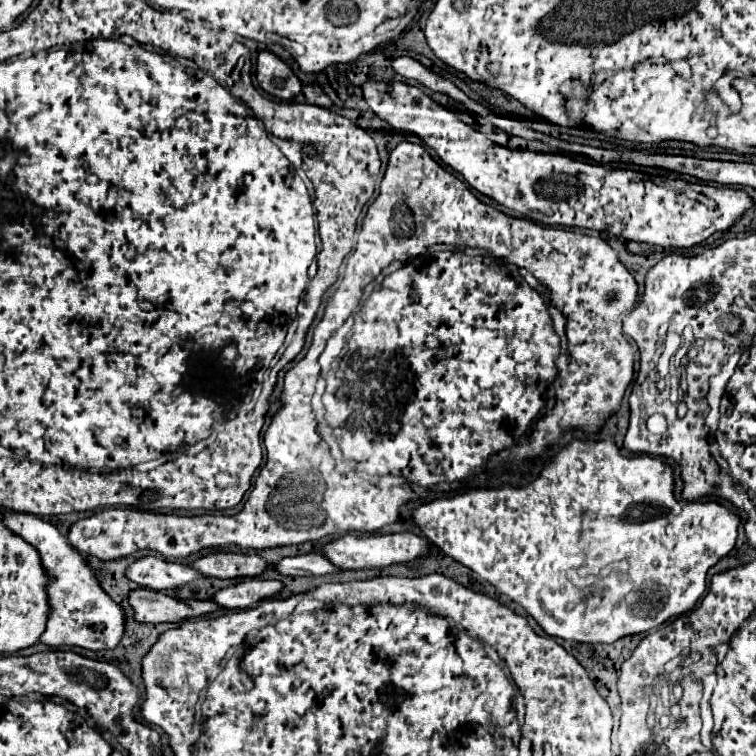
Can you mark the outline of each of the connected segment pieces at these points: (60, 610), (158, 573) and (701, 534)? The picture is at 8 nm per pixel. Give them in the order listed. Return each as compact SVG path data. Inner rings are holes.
M9 511L5 513L5 525L9 525L9 529L13 529L13 533L23 537L25 541L33 543L33 547L37 547L41 553L45 569L49 567L53 577L57 577L57 581L49 585L49 601L53 601L53 617L49 617L49 625L41 635L41 643L49 647L71 645L91 651L117 647L125 633L127 615L125 609L103 591L87 557L83 557L77 549L73 549L71 541L65 535L61 535L55 525L35 515Z
M141 557L129 567L127 577L141 587L163 591L163 589L177 589L191 581L203 579L205 575L183 563L169 563L157 557Z
M611 439L599 441L599 443L581 443L581 441L571 441L563 451L571 451L567 455L561 455L557 459L547 461L543 467L541 475L531 481L529 485L521 489L513 487L499 487L499 489L477 489L469 491L465 495L455 495L449 499L437 499L427 505L421 505L419 509L413 511L415 523L421 527L425 537L443 549L449 557L455 561L463 563L477 575L481 575L485 581L495 585L501 593L509 595L513 601L523 605L527 613L545 629L547 635L551 637L561 637L561 639L571 639L571 641L581 641L581 643L613 643L625 635L633 633L647 633L661 623L665 623L671 617L679 617L687 611L691 611L699 597L707 589L707 571L713 567L721 557L725 557L737 539L737 527L739 527L739 517L725 509L719 503L679 503L673 497L673 471L671 467L663 465L661 459L649 457L649 455L637 455L637 457L625 457L621 451L615 447ZM569 571L577 571L577 579L569 577Z

